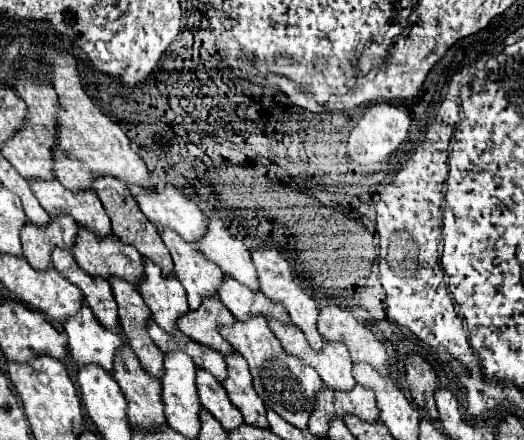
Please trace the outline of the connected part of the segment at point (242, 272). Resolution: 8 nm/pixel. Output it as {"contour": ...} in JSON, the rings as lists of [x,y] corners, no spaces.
{"contour":[[[210,217],[208,219],[208,231],[198,241],[198,247],[226,275],[234,277],[238,283],[246,285],[248,289],[260,291],[258,289],[258,273],[254,269],[250,251],[248,249],[242,249],[246,245],[242,241],[234,239],[228,233],[226,225],[218,217]]]}

